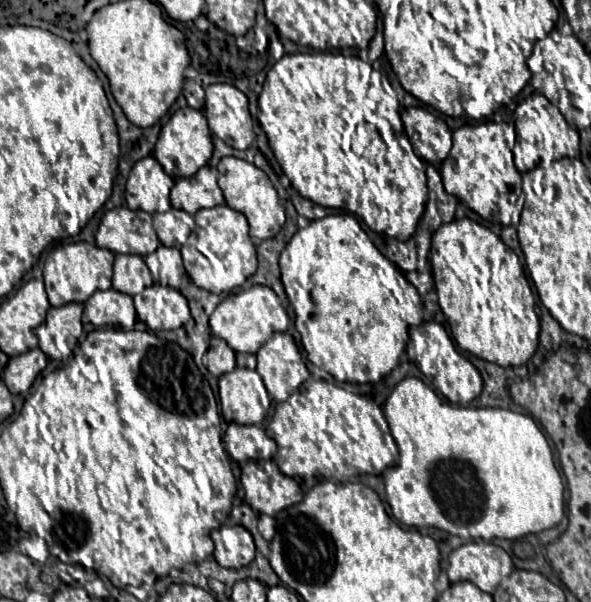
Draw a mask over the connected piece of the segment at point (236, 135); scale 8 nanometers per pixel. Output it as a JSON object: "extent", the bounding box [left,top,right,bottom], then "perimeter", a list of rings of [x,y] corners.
{"extent":[205,84,253,150],"perimeter":[[[211,84],[205,98],[205,118],[215,136],[227,146],[247,150],[253,140],[253,118],[247,108],[247,96],[231,84]]]}

